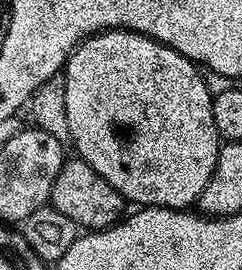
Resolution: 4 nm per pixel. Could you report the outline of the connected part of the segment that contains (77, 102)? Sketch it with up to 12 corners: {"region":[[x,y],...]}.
{"region":[[139,34],[65,62],[69,143],[185,209],[221,148],[198,64]]}

